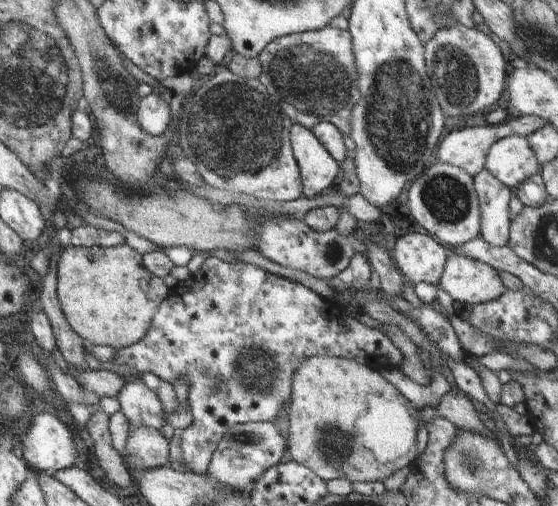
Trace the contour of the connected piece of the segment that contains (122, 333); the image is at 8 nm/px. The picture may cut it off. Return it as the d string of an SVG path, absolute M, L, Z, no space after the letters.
M126 244L108 248L91 246L63 249L57 264L56 292L67 323L77 335L92 344L117 349L137 343L147 335L153 314L170 294L170 287L163 279L149 273L143 265L142 255Z

